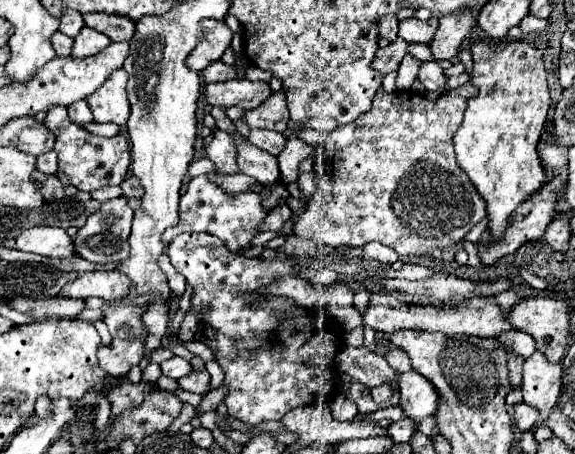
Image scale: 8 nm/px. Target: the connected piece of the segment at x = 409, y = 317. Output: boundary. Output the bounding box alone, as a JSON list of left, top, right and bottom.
[362,291,518,337]

